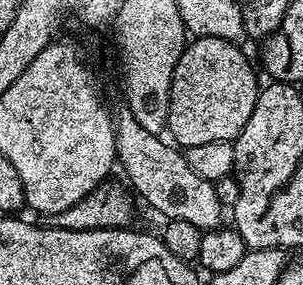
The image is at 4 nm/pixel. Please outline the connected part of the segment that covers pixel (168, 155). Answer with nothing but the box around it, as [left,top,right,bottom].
[115,104,222,231]

